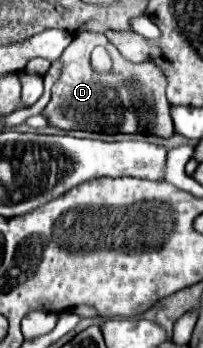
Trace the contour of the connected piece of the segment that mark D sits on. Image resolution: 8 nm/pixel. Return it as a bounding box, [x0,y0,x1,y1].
[45,31,175,139]

